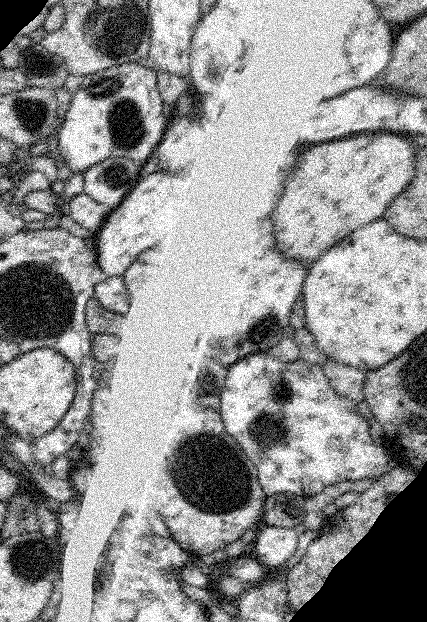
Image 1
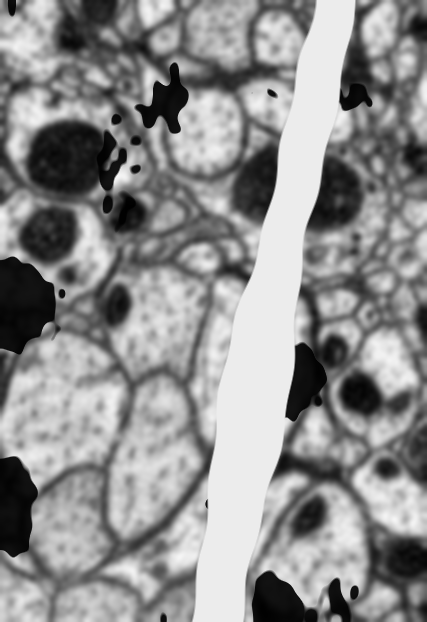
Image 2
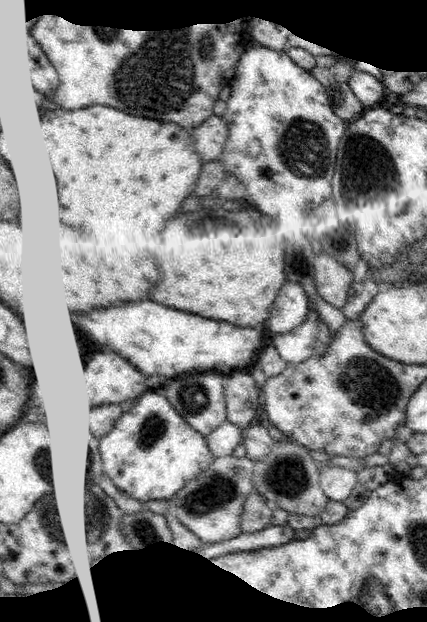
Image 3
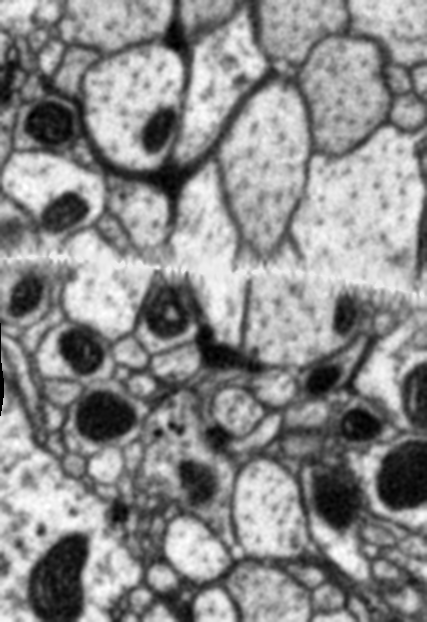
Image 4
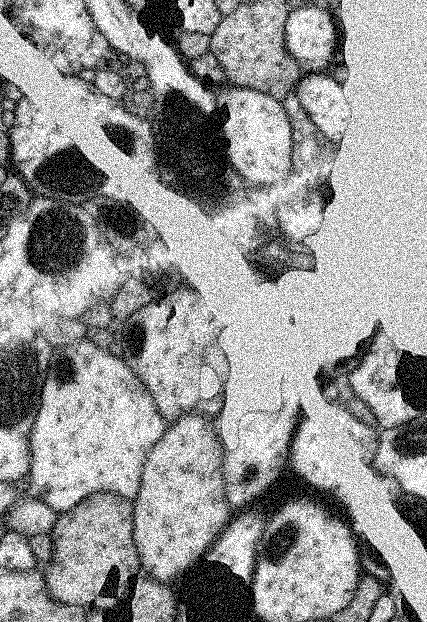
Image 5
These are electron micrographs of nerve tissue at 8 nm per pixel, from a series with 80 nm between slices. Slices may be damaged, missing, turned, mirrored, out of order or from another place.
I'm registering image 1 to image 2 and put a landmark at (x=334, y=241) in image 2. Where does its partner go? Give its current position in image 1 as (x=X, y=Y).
(x=55, y=262)

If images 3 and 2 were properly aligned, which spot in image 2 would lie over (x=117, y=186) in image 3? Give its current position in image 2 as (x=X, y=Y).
(x=72, y=406)

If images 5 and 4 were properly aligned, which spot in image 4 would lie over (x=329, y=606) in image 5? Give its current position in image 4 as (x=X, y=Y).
(x=107, y=61)

